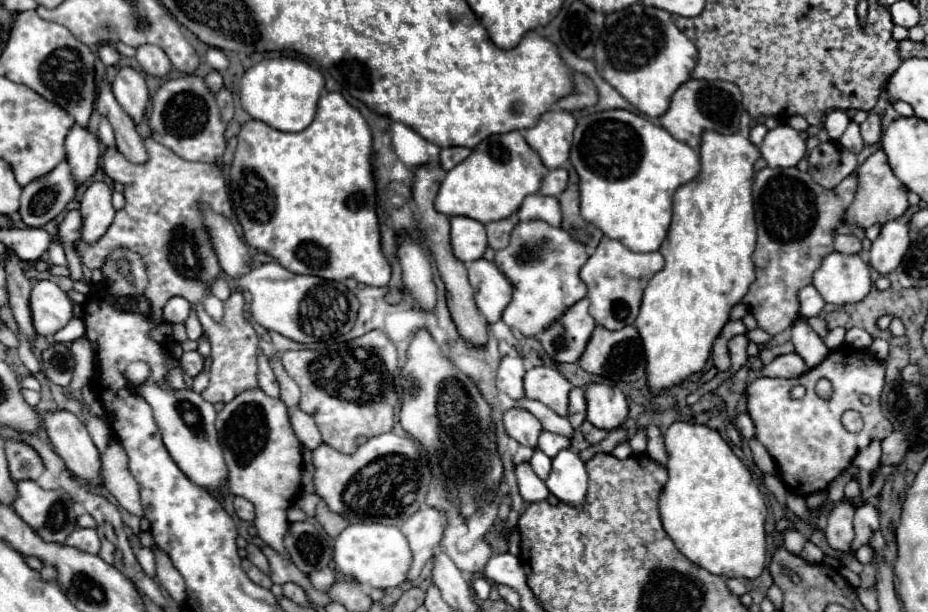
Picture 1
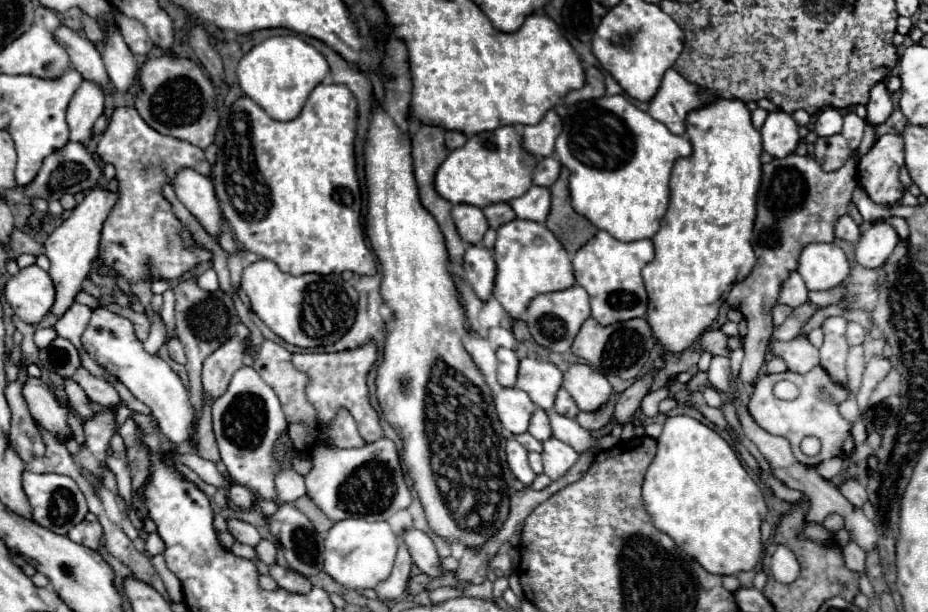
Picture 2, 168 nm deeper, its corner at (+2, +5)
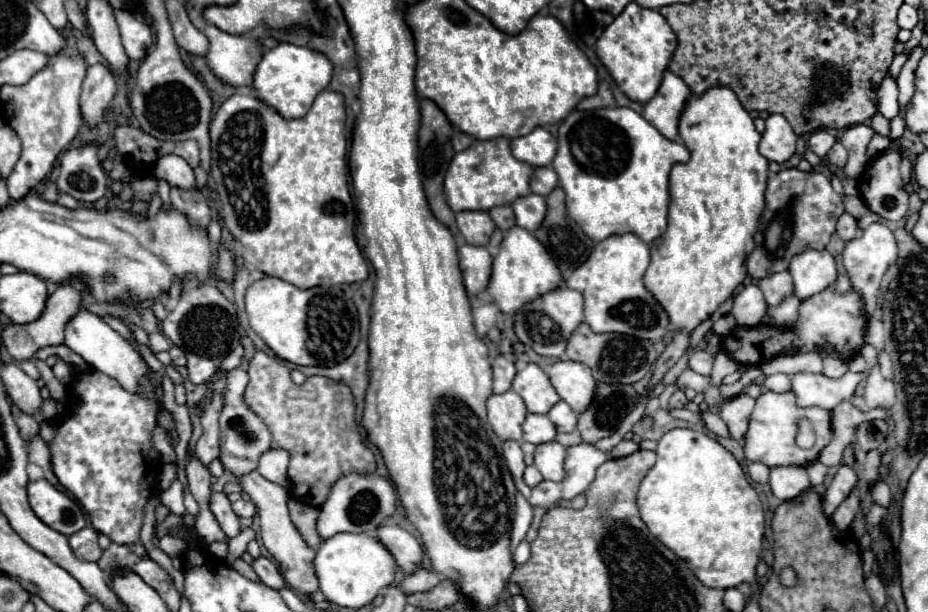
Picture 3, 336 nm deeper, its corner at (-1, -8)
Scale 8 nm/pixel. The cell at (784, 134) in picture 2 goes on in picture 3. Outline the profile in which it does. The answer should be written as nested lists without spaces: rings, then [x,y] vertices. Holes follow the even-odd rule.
[[[770,115],[766,119],[766,129],[762,133],[758,149],[768,161],[784,163],[796,153],[796,139],[798,137],[784,115]]]

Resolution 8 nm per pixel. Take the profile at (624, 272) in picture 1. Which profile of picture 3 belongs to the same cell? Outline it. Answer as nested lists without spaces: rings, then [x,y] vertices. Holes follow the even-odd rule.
[[[634,233],[612,235],[600,241],[588,261],[580,265],[566,279],[570,289],[576,289],[584,297],[584,321],[596,333],[624,333],[652,343],[662,341],[670,329],[670,319],[664,307],[644,287],[642,275],[648,269],[650,251],[648,245]]]

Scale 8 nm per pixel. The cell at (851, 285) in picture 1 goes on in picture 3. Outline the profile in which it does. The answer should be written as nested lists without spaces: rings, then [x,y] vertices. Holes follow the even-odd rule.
[[[804,249],[796,253],[788,271],[794,279],[794,295],[798,299],[806,299],[824,291],[838,277],[834,257],[826,249]]]

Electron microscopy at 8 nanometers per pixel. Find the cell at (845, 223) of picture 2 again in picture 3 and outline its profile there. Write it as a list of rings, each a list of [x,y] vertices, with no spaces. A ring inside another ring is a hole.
[[[842,213],[840,219],[838,219],[838,223],[836,223],[836,235],[842,241],[854,239],[858,235],[858,221],[850,213]]]

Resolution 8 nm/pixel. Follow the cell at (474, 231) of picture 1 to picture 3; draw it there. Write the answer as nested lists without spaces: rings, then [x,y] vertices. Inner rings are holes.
[[[460,211],[456,213],[456,223],[466,243],[488,245],[494,231],[494,221],[486,211]]]

